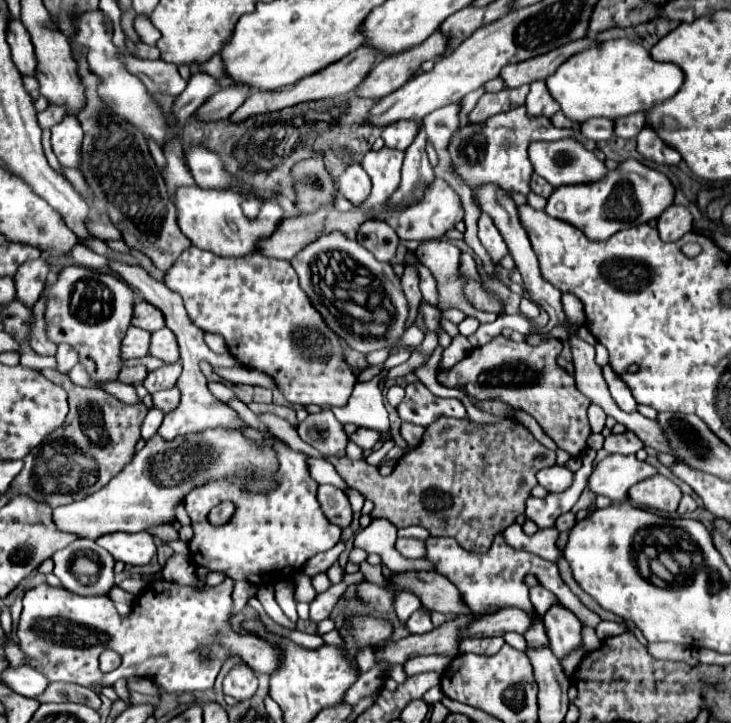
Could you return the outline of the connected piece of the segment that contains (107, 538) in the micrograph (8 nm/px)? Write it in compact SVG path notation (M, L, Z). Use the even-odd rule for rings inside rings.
M149 532L105 534L97 540L97 544L103 546L115 560L131 566L145 566L157 554L153 536Z

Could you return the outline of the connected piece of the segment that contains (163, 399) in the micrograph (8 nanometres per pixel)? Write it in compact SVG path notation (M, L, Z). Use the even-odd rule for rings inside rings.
M171 388L171 390L163 390L163 392L155 392L153 394L153 406L161 408L165 412L175 410L175 406L179 406L179 388Z

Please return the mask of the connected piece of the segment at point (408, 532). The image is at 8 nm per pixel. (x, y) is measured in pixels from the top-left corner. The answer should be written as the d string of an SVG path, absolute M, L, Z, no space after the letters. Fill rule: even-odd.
M411 526L411 528L401 528L399 536L401 538L419 538L419 540L425 540L429 534L421 526Z

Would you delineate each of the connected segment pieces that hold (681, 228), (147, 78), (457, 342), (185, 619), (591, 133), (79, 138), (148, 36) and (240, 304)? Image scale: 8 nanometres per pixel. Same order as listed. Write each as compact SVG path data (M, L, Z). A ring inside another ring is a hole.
M669 206L657 218L657 232L663 242L677 242L683 234L691 232L693 218L685 206Z
M131 54L123 56L123 62L131 74L135 74L151 94L169 94L179 96L187 82L179 76L177 66L171 66L163 60L141 60Z
M455 336L453 342L443 350L443 358L441 358L441 366L451 368L455 362L459 362L473 346L469 344L469 340L465 336Z
M231 578L223 580L223 582L221 582L219 586L215 586L215 588L205 586L205 590L193 590L193 588L189 588L189 586L179 586L179 584L175 584L175 582L155 580L155 582L151 582L151 586L142 592L139 598L135 600L135 604L133 604L133 614L127 616L127 618L121 618L113 602L107 596L90 596L90 598L87 596L77 596L77 594L71 594L71 592L67 592L67 590L53 588L53 586L49 586L49 584L41 584L41 586L29 590L29 592L25 592L25 596L23 596L23 612L21 612L21 620L19 620L19 628L17 628L17 636L19 636L19 642L21 642L19 646L21 646L21 650L27 654L29 666L41 670L51 682L55 682L55 680L75 682L75 684L79 684L79 686L89 686L89 684L93 684L93 682L105 682L107 686L113 686L113 684L115 684L117 680L121 680L121 678L139 676L139 678L149 678L149 680L153 680L153 682L161 688L161 696L163 696L163 694L181 694L181 692L197 692L197 690L209 690L209 688L213 688L215 678L217 678L217 674L219 674L223 662L227 662L227 660L233 658L233 656L241 658L247 666L251 666L251 668L253 668L255 672L259 672L259 674L273 674L273 672L279 668L279 664L281 664L281 652L279 652L273 644L269 644L269 642L265 642L265 640L261 640L261 638L243 636L243 634L237 634L237 632L231 628L231 624L229 624L229 616L231 616L231 610L233 610L233 598L231 598L231 594L233 594L233 580L231 580ZM107 648L115 650L115 652L123 658L123 664L121 664L115 672L111 672L111 674L103 674L103 672L99 670L99 656L101 656L101 652L107 650Z
M589 118L587 122L579 124L581 134L593 142L609 140L613 134L613 122L609 118Z
M65 116L63 122L51 130L53 152L63 168L79 168L81 142L83 142L83 130L77 118L73 116L71 118Z
M137 14L135 16L135 22L133 22L133 28L135 28L135 32L137 32L137 36L145 42L145 44L149 44L149 46L155 46L157 44L157 40L159 40L159 30L153 26L153 22L149 20L149 16L145 16L145 14Z
M191 246L165 274L165 284L183 298L187 314L195 326L203 332L221 334L227 340L229 352L241 364L273 376L277 388L291 404L317 404L321 408L347 404L357 378L345 362L339 336L327 328L321 314L311 306L307 294L299 286L293 266L287 260L267 258L261 254L253 254L251 258L219 258L217 254Z

